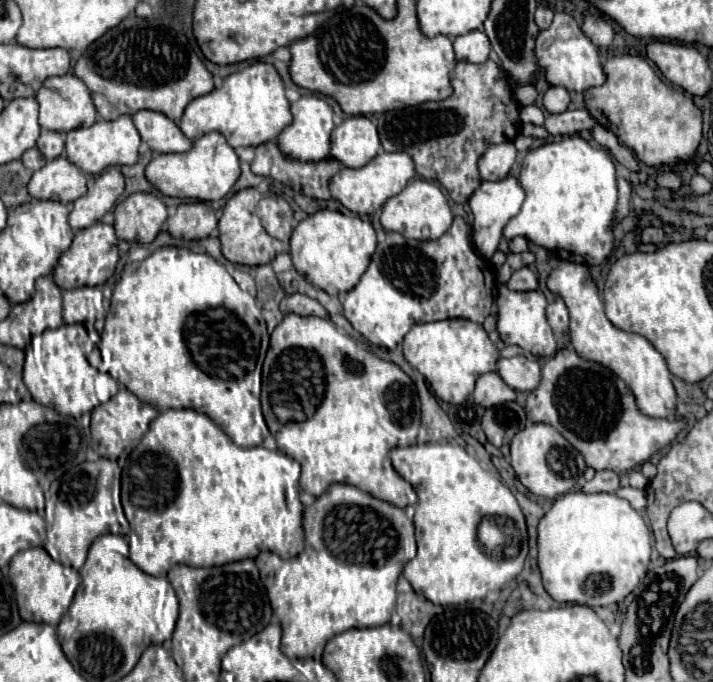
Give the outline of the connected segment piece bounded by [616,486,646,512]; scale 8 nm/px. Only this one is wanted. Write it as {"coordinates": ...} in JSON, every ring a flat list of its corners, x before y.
{"coordinates":[[624,486,624,488,620,488,616,492,616,496,628,500,632,504,632,508,636,508,638,512,646,508,646,494,644,494,644,490,638,490,638,488,632,488,632,486]]}

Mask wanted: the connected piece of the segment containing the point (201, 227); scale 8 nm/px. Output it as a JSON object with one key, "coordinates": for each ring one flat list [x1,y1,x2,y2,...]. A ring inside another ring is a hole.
{"coordinates":[[186,202,186,204,180,204,176,208,176,214,174,216,168,216,168,232,178,238,178,240,202,240,206,238,214,228,216,228,216,216,214,216,214,210,204,204,204,202]]}

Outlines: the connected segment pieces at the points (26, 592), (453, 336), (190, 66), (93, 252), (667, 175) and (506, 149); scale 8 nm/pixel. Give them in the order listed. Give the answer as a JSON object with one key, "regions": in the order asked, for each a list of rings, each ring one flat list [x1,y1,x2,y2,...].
{"regions":[[[28,548,24,552,18,552,10,562,8,576,16,592,20,618,28,622,46,622,50,626,58,626,81,583,77,570,52,560,44,548]],[[452,318,412,326,404,336,404,356,428,380,440,400,462,404,472,394,478,376,496,370,500,350,488,338,482,324,466,318]],[[134,14,126,16,116,28,92,42,74,64,78,76,90,90,100,118,116,120,122,114,138,110,156,110,178,122,190,100,212,92,212,74,200,60,200,50,184,34,174,32,160,22,150,22]],[[96,222,84,230,80,230,70,248,64,252,64,256,60,256,56,268,54,268,54,282,58,284,60,290,72,290,78,286,100,286,104,284,116,268,118,262,118,248,116,248,116,234,114,234,114,226,104,224,104,222]],[[658,172,656,176,656,184,660,188,670,188,670,190,678,190,680,188,680,178,674,172]],[[502,142,502,144,488,148,478,160,478,170,480,170,482,180,492,180,492,182,504,180,514,160,516,160,514,142]]]}

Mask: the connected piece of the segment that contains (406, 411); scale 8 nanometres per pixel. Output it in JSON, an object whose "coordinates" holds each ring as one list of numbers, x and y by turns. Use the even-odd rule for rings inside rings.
{"coordinates":[[296,314,284,316,270,336,270,350,262,368,260,401,262,410,270,410,263,412,263,416,276,438,278,450,302,466,300,488,304,492,320,496,330,484,344,482,398,508,416,502,416,492,394,472,390,461,390,450,396,444,416,442,420,426,416,386,400,366,364,350,354,338,340,334,330,320],[280,404,294,412,302,410,308,418,304,422,284,422,274,410]]}

